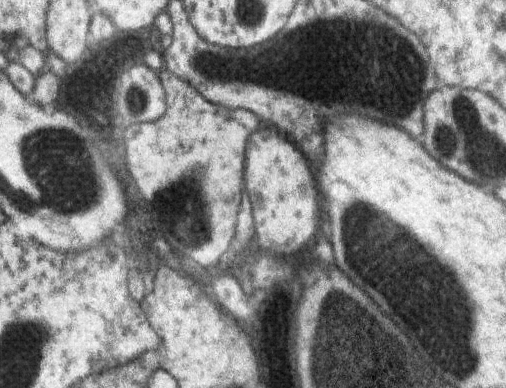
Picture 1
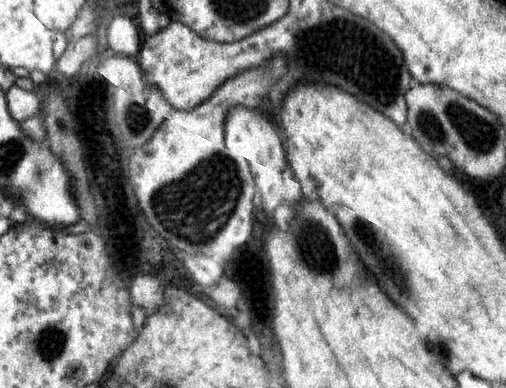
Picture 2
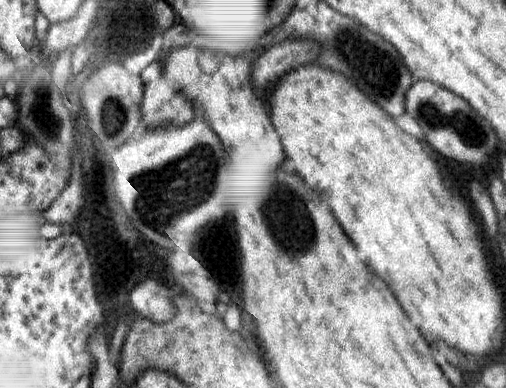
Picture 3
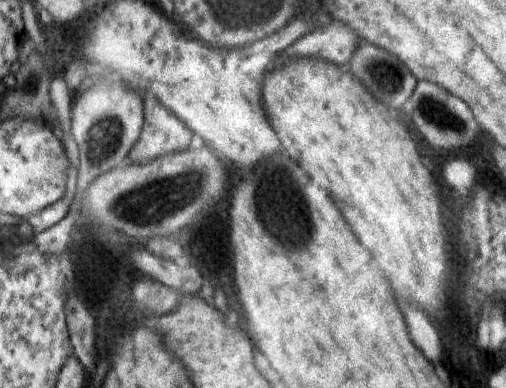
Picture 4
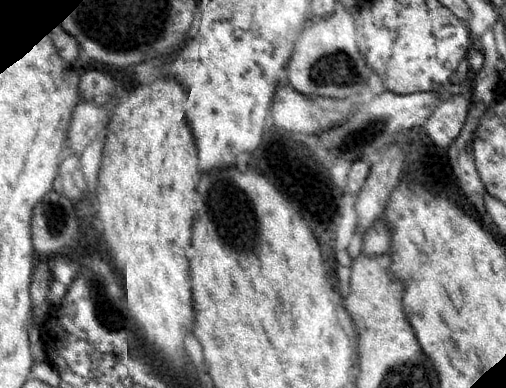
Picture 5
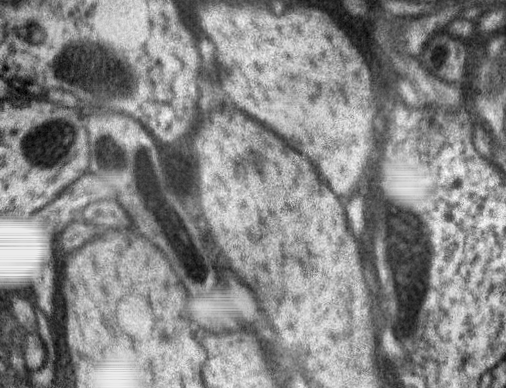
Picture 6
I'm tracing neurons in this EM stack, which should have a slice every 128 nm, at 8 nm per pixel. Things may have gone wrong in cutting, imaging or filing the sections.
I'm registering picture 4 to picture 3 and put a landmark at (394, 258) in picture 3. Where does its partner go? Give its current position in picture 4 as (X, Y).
(400, 264)

